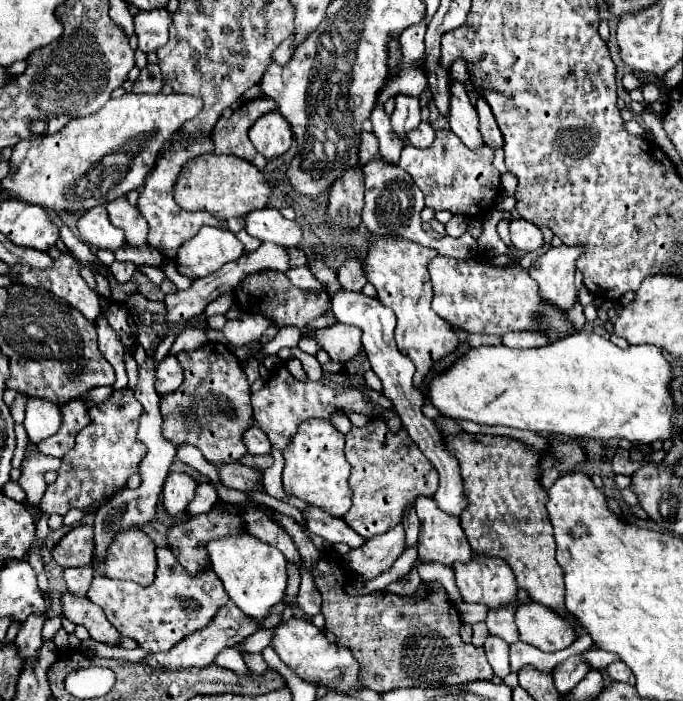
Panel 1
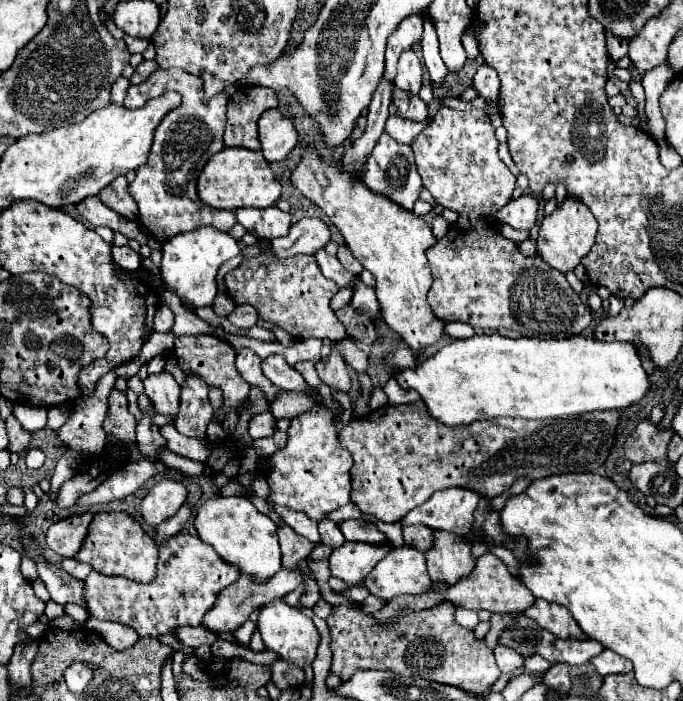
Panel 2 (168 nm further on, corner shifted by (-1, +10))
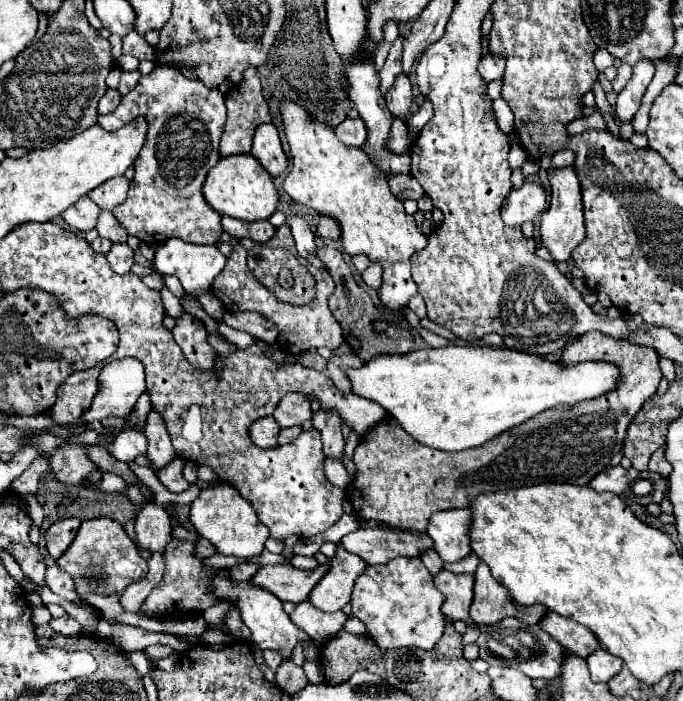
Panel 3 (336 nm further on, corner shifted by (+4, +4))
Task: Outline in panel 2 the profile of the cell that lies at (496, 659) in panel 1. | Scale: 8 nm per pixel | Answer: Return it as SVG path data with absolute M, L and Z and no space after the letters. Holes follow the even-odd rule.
M500 644L496 646L494 656L496 656L498 668L500 668L502 672L506 672L506 674L512 674L516 668L522 668L522 666L524 666L524 658L522 658L522 656L518 656L518 654L516 654L514 650L510 650L510 648L502 648Z

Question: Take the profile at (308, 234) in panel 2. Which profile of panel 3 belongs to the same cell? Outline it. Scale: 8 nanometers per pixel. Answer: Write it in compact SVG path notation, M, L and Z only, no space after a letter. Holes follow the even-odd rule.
M321 216L319 224L317 224L317 234L319 234L323 240L337 240L337 238L341 236L341 230L339 230L337 222L333 222L333 218Z

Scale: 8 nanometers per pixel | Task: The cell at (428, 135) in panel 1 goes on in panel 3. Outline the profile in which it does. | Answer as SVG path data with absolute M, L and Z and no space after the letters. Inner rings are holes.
M399 74L395 84L391 86L391 90L385 96L387 108L395 118L407 118L411 112L411 104L413 104L413 92L411 92L411 82L407 76Z

